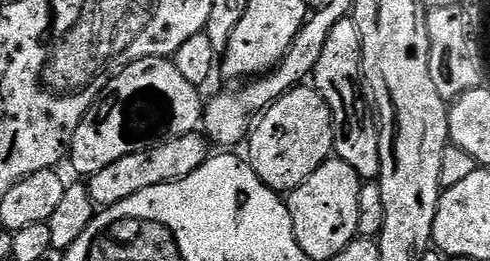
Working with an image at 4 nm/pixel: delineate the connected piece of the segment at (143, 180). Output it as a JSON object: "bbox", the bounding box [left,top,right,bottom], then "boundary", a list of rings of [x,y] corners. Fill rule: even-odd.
{"bbox":[89,132,208,209],"boundary":[[[193,132],[184,134],[184,138],[172,138],[172,142],[164,142],[155,148],[128,154],[128,158],[120,158],[117,162],[112,162],[112,166],[104,166],[104,170],[89,177],[92,202],[99,209],[111,208],[116,206],[116,202],[124,202],[124,198],[132,198],[132,194],[140,194],[140,190],[148,190],[148,186],[160,186],[184,178],[208,159],[206,148],[208,149],[208,141],[205,135]]]}

